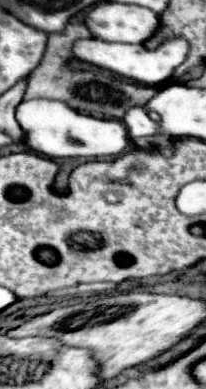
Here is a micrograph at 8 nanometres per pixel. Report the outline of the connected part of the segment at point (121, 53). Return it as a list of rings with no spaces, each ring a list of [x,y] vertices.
[[[173,36],[161,42],[155,50],[145,48],[143,44],[119,44],[119,42],[103,42],[97,38],[87,38],[87,40],[77,40],[73,46],[75,58],[89,58],[89,64],[107,68],[119,76],[125,76],[129,80],[141,82],[145,86],[159,86],[161,82],[171,78],[171,72],[185,60],[189,52],[189,42],[185,38]]]

